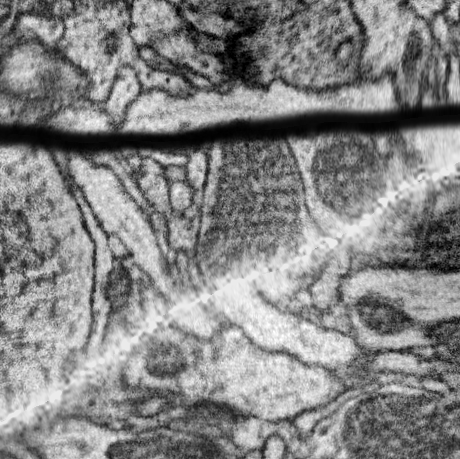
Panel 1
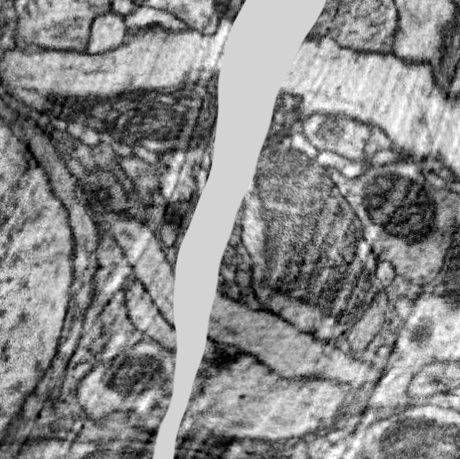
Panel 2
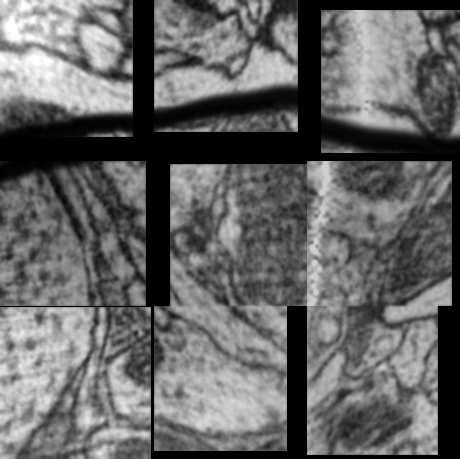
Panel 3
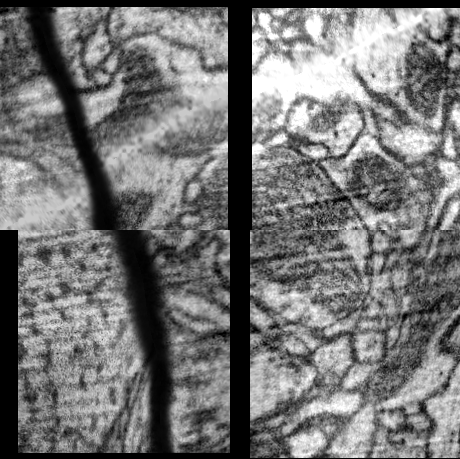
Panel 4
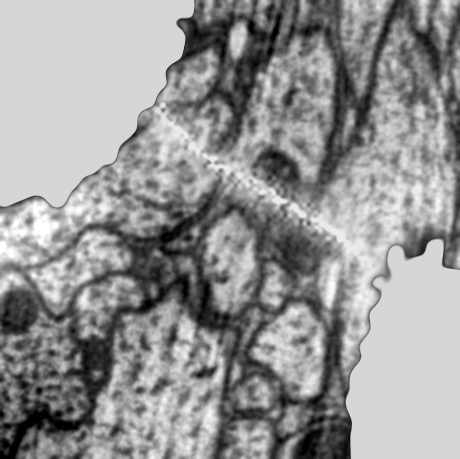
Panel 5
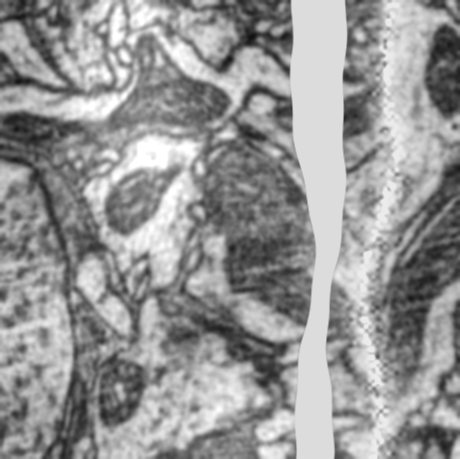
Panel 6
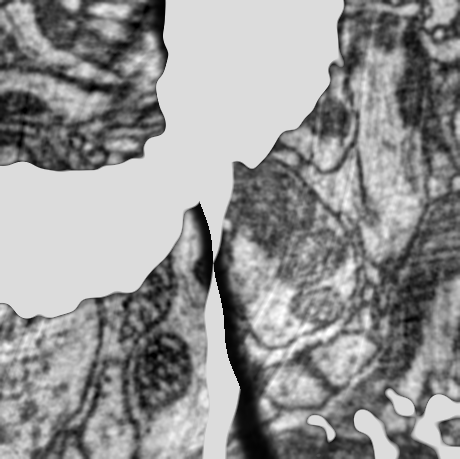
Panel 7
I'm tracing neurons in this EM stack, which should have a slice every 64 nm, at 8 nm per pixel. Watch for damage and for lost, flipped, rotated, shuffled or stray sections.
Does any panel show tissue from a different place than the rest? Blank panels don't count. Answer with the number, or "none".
5

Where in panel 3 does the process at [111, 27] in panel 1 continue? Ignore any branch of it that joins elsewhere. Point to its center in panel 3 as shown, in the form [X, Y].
[31, 2]

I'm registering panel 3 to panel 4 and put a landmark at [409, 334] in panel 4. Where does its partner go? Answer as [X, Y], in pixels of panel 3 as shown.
[364, 307]

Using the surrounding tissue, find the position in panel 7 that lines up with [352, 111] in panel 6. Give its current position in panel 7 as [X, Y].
[325, 107]

